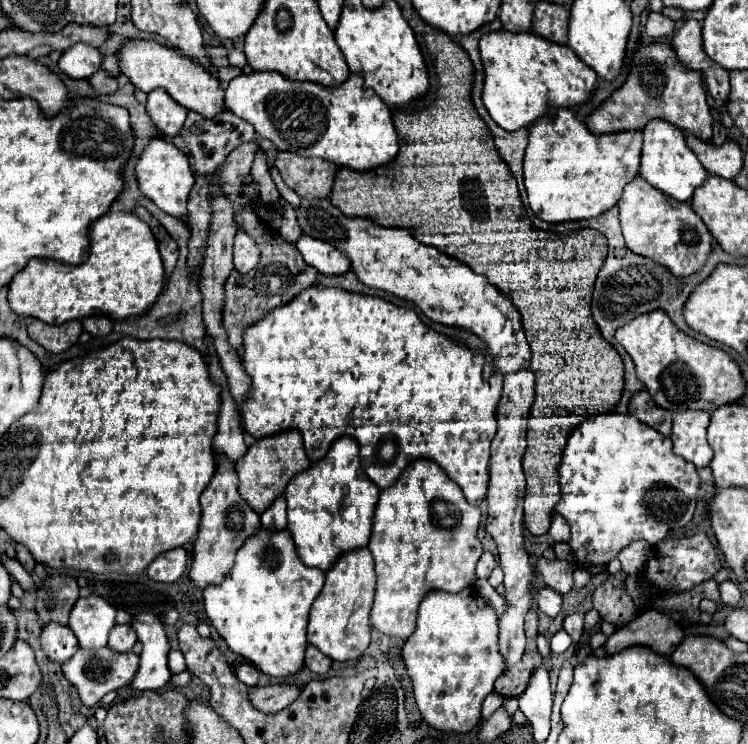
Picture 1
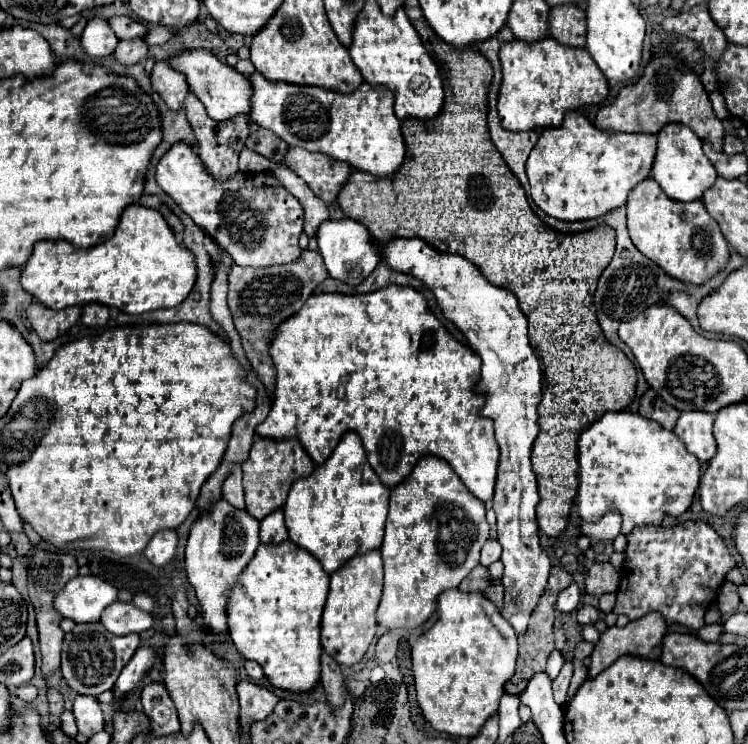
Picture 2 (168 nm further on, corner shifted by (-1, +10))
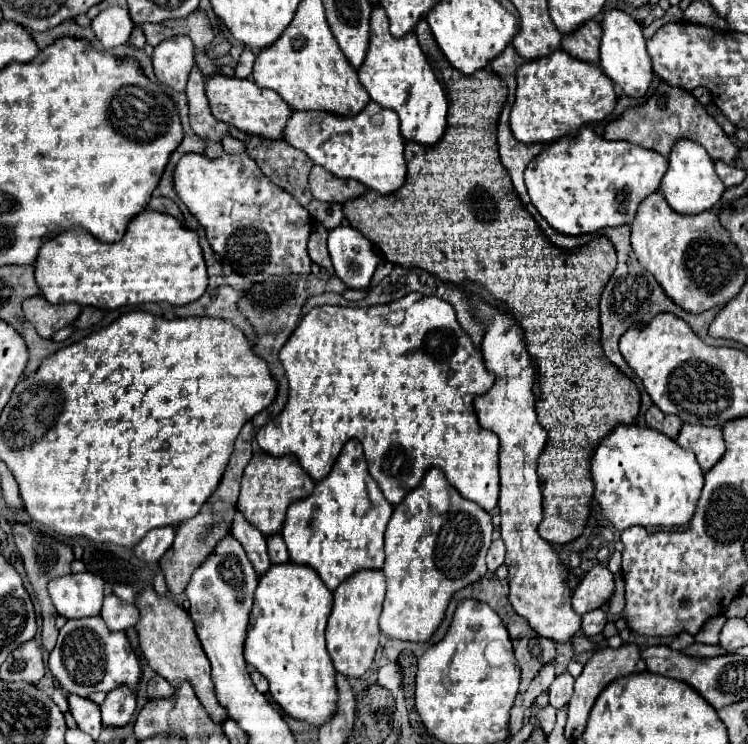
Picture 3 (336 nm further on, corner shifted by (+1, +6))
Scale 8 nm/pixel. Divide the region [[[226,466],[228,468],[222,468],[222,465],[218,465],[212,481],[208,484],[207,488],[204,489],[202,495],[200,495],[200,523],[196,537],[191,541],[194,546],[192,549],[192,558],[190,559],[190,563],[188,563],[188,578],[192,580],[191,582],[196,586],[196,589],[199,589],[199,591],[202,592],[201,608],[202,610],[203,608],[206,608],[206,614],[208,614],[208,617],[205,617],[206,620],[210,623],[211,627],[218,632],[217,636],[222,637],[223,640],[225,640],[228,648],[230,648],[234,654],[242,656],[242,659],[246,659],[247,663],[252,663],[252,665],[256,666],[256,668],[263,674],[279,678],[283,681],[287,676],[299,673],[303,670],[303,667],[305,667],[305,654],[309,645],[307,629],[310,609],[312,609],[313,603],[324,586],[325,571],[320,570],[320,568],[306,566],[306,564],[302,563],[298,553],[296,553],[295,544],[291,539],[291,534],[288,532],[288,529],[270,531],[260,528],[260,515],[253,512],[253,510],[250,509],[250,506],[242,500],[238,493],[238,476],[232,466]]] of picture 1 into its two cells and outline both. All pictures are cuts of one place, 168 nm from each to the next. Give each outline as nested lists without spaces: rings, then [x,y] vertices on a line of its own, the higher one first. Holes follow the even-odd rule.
[[[218,465],[212,481],[199,499],[200,523],[196,537],[191,541],[194,546],[187,574],[200,592],[209,586],[224,582],[232,571],[236,554],[242,544],[255,536],[261,527],[260,515],[253,512],[238,493],[238,476],[235,470],[230,465],[226,466],[228,468]]]
[[[260,528],[255,536],[245,540],[240,547],[232,571],[224,582],[202,591],[201,608],[206,608],[206,620],[234,654],[242,656],[242,659],[252,663],[263,674],[283,681],[305,667],[305,654],[309,645],[307,629],[310,609],[324,583],[325,571],[302,563],[288,529],[270,531]]]

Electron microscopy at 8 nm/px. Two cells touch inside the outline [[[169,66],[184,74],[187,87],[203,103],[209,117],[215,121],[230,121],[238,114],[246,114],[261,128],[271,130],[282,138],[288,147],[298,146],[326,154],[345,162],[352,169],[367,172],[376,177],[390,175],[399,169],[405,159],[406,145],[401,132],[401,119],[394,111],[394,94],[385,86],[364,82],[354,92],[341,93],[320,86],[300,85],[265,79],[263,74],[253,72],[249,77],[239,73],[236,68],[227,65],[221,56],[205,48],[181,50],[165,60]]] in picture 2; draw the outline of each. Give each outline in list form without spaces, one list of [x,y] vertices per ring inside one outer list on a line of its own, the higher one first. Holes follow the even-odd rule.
[[[205,48],[181,50],[165,60],[169,66],[184,74],[187,87],[203,103],[209,117],[215,121],[230,121],[238,114],[249,115],[252,88],[248,77],[227,65],[221,56]]]
[[[253,72],[248,77],[252,93],[250,96],[249,119],[261,128],[271,130],[282,138],[288,147],[298,146],[315,152],[326,154],[345,162],[352,169],[367,172],[376,177],[390,175],[399,169],[405,159],[406,145],[401,132],[401,119],[394,111],[394,94],[385,86],[364,82],[354,92],[341,93],[320,86],[300,85],[282,81],[265,79],[263,74]]]

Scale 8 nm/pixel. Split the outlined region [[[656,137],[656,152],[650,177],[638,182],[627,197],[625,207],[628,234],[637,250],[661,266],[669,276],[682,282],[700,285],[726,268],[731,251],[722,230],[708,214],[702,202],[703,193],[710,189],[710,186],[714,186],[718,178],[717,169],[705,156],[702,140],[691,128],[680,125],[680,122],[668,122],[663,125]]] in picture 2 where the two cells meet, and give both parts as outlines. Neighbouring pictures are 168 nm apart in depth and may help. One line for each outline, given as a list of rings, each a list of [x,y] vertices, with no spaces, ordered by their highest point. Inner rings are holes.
[[[668,122],[656,134],[657,144],[650,177],[665,191],[667,196],[678,202],[692,202],[702,199],[703,193],[714,186],[718,178],[717,169],[711,165],[703,152],[703,143],[691,128],[680,122]]]
[[[648,177],[630,190],[625,207],[626,226],[631,241],[639,252],[661,266],[672,278],[700,285],[712,278],[715,273],[726,268],[731,251],[730,244],[727,243],[715,219],[708,214],[702,199],[692,202],[673,200],[665,194],[653,177]]]

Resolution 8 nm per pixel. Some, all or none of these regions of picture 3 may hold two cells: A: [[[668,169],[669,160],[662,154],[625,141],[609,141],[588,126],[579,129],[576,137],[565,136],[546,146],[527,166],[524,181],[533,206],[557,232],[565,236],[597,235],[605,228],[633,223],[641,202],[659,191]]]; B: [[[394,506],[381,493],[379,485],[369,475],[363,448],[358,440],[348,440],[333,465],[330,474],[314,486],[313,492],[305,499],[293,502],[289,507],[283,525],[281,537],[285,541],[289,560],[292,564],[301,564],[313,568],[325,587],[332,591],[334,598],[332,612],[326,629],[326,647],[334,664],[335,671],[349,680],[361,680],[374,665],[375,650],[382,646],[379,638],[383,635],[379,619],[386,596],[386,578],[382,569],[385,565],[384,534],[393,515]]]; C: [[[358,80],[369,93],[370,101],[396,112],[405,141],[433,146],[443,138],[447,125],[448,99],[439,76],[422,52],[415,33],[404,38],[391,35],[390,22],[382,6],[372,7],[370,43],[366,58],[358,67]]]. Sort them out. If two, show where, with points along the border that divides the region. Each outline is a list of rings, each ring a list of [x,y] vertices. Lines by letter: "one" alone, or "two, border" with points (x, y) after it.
A: one
B: two, border (381, 570), (360, 569), (347, 577), (332, 591)
C: one

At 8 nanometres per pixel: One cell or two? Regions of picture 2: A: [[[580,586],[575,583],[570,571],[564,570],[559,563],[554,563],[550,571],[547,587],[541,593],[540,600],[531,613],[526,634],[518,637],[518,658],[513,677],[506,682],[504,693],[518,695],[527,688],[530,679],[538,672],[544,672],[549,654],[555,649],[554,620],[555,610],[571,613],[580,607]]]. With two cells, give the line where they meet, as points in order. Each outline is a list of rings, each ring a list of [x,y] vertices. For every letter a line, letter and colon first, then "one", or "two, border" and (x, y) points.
A: two, border (573, 581), (556, 596), (554, 601), (555, 609)

